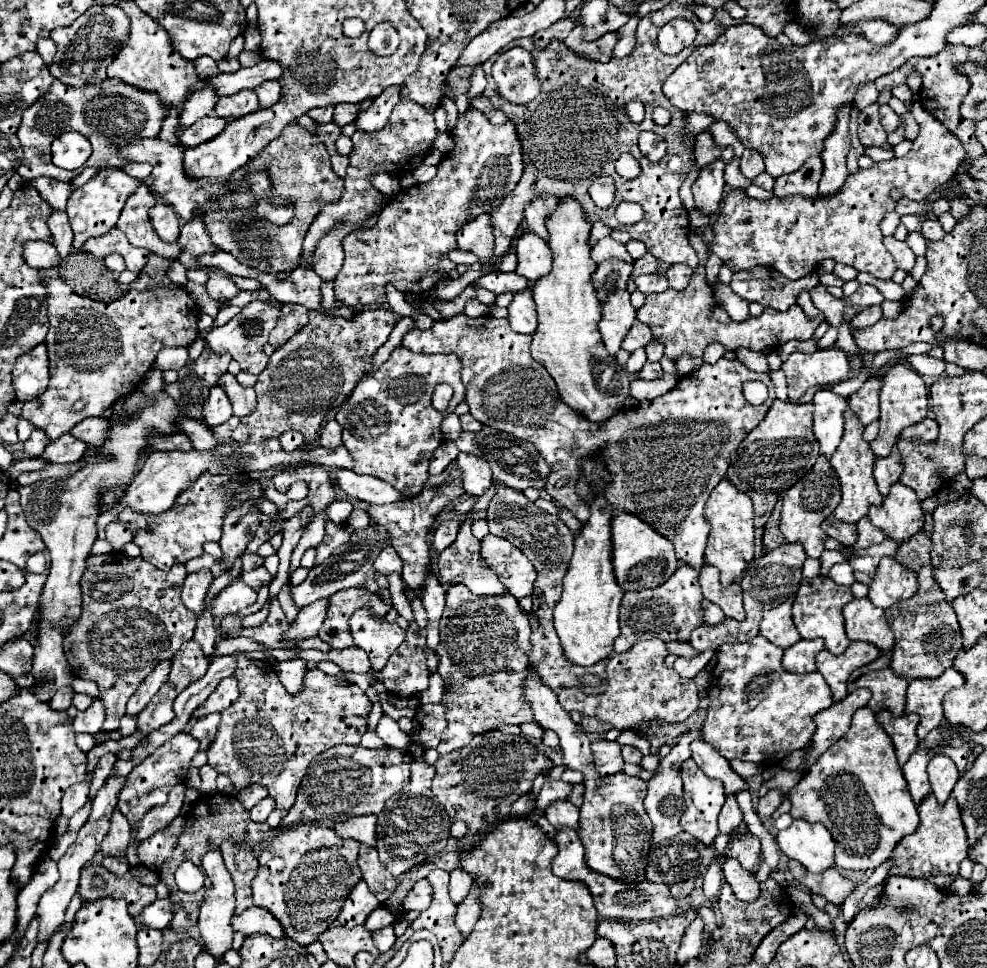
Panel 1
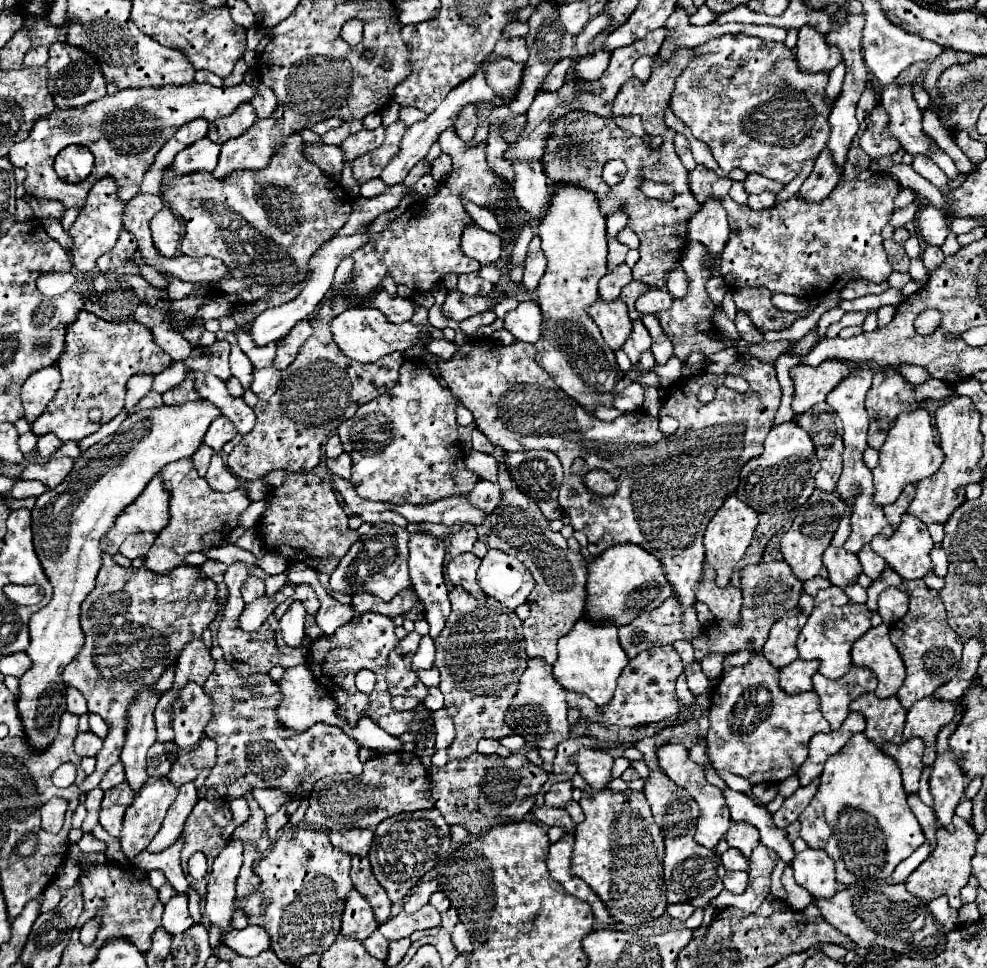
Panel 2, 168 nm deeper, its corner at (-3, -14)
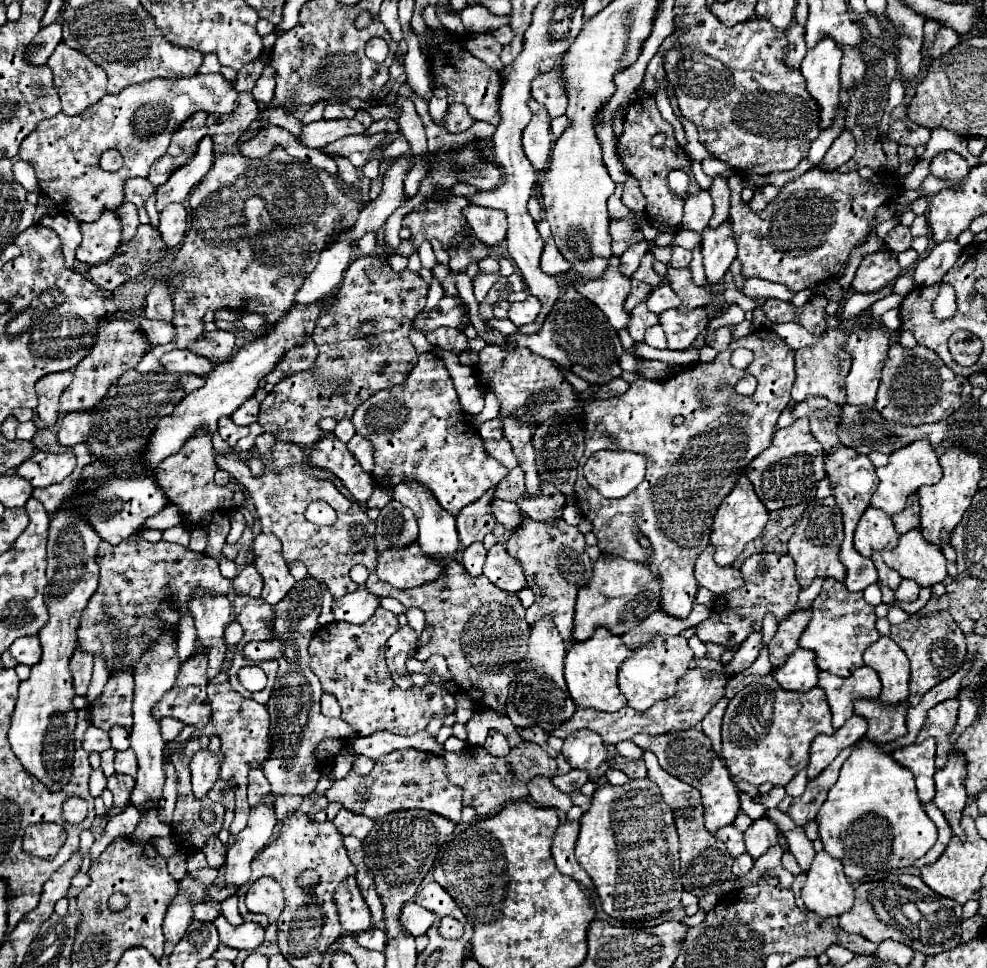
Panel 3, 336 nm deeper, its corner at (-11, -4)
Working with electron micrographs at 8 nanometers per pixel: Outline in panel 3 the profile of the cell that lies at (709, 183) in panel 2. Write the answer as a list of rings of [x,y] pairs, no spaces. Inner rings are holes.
[[[714,176],[712,186],[708,188],[712,200],[714,200],[714,214],[710,218],[710,226],[716,228],[716,224],[722,224],[728,218],[730,210],[730,188],[728,188],[728,178],[724,176]]]

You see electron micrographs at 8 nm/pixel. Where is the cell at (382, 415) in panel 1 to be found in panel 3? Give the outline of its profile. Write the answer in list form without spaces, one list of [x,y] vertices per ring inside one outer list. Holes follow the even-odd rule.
[[[432,352],[420,354],[416,366],[402,384],[392,390],[380,390],[376,396],[360,404],[352,416],[352,424],[356,434],[370,440],[374,446],[376,468],[372,470],[372,476],[380,486],[394,488],[402,482],[418,482],[426,486],[440,502],[440,506],[446,508],[452,516],[456,516],[458,510],[462,510],[466,504],[478,500],[488,488],[496,486],[508,474],[508,470],[502,468],[498,460],[484,452],[478,430],[470,424],[470,418],[464,414],[458,402],[458,394],[452,386],[448,370]]]

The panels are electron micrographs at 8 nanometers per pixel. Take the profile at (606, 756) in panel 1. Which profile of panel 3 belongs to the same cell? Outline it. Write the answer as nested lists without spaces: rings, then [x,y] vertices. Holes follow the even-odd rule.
[[[578,730],[564,740],[562,756],[570,762],[572,768],[594,772],[604,762],[608,762],[608,750],[602,738],[590,730]]]

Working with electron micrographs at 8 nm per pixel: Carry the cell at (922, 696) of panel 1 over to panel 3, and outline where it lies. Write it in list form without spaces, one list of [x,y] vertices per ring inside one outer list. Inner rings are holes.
[[[952,698],[952,700],[946,700],[946,702],[940,702],[936,704],[934,708],[930,708],[928,712],[928,718],[916,738],[916,742],[922,742],[924,738],[928,736],[934,736],[936,738],[936,766],[942,768],[944,766],[944,760],[950,752],[950,742],[948,742],[948,732],[952,732],[954,724],[956,724],[956,716],[958,716],[958,708],[960,708],[960,702],[958,698]]]

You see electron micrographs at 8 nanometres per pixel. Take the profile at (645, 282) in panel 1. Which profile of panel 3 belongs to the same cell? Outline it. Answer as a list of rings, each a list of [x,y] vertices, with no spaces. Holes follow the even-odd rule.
[[[668,282],[656,286],[650,294],[650,298],[646,300],[646,306],[650,312],[664,312],[664,310],[670,310],[670,308],[678,308],[680,306],[680,298],[676,296],[676,292],[670,288]]]

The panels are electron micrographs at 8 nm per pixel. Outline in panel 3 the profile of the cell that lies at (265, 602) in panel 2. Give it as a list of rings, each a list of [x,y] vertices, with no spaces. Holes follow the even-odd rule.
[[[258,534],[254,540],[254,566],[264,578],[262,600],[268,604],[278,604],[296,584],[288,572],[288,564],[280,556],[280,540],[276,536]]]

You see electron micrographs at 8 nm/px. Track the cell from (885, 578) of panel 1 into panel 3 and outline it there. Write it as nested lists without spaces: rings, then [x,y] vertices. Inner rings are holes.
[[[904,578],[900,582],[900,586],[896,588],[896,600],[900,600],[900,602],[914,602],[918,598],[918,590],[920,590],[918,584],[914,584],[912,580]]]

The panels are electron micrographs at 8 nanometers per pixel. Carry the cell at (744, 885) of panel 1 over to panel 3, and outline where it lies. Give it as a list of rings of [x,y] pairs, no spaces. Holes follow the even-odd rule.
[[[742,854],[740,858],[736,858],[734,860],[734,864],[732,864],[732,872],[734,872],[734,876],[746,876],[750,870],[752,870],[752,866],[754,866],[754,860],[752,860],[752,856],[748,856],[748,854]]]

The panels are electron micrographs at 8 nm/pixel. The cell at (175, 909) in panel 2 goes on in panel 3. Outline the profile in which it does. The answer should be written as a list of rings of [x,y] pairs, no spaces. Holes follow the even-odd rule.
[[[194,902],[192,904],[192,916],[194,920],[200,920],[200,922],[208,922],[208,920],[214,920],[216,916],[220,916],[220,912],[208,904],[202,904],[202,902]]]

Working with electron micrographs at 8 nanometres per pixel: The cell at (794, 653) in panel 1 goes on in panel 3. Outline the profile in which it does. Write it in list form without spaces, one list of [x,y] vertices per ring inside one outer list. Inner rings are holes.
[[[798,648],[776,672],[778,684],[786,690],[806,692],[818,684],[818,666],[816,654],[812,650]]]

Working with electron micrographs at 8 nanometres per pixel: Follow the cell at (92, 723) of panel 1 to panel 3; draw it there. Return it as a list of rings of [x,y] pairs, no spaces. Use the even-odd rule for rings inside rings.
[[[90,726],[86,730],[86,734],[84,734],[82,748],[86,752],[104,752],[104,750],[108,750],[110,748],[110,736],[108,736],[108,732]]]

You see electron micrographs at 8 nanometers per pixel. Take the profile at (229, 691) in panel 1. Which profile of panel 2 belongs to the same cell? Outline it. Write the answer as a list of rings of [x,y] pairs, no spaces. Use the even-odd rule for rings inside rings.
[[[188,682],[172,702],[172,726],[178,748],[192,748],[204,736],[204,728],[212,718],[212,698],[208,698],[196,682]]]

